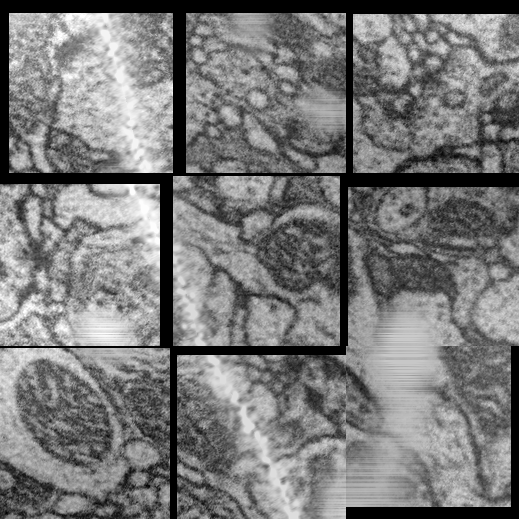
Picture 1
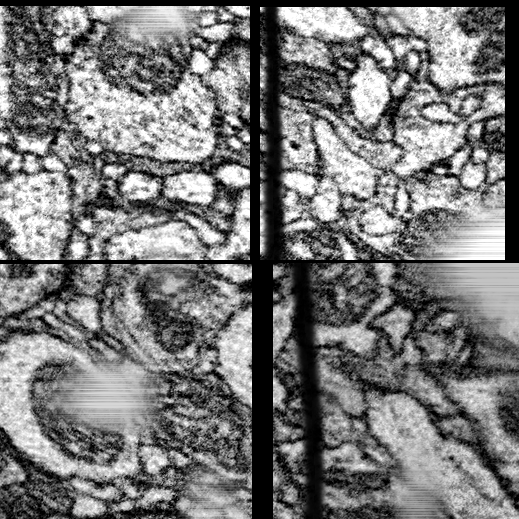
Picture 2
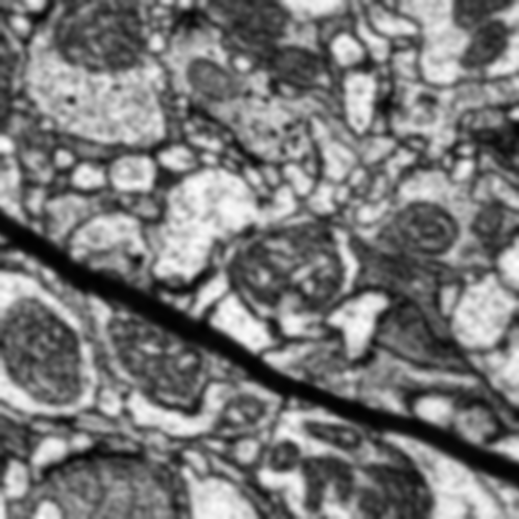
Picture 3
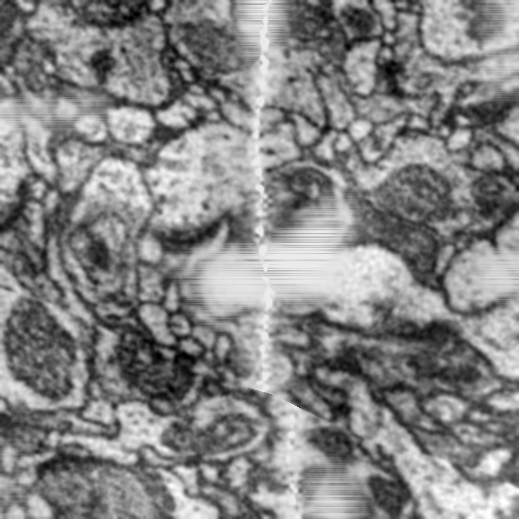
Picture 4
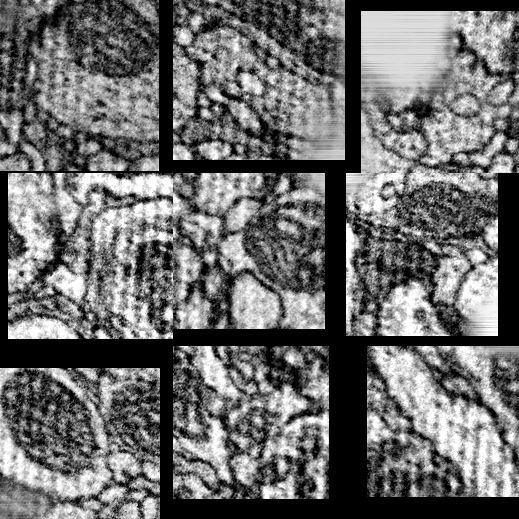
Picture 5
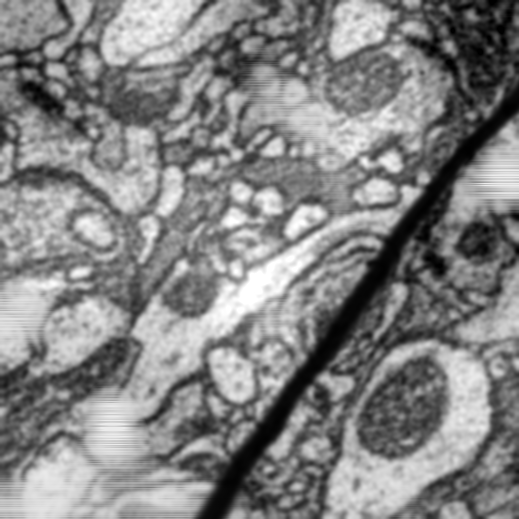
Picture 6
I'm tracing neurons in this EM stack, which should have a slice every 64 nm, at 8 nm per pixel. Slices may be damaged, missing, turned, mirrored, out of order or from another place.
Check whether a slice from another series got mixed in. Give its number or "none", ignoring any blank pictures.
none

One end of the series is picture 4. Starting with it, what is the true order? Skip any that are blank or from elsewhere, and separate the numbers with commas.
4, 3, 2, 5, 1, 6

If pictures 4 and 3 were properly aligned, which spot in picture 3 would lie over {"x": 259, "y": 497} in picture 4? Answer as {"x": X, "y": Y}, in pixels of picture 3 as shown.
{"x": 268, "y": 477}

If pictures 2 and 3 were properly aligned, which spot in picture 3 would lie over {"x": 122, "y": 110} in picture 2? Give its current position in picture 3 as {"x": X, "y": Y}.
{"x": 78, "y": 91}

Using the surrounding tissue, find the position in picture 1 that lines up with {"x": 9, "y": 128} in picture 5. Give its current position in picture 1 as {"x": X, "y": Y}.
{"x": 34, "y": 151}

